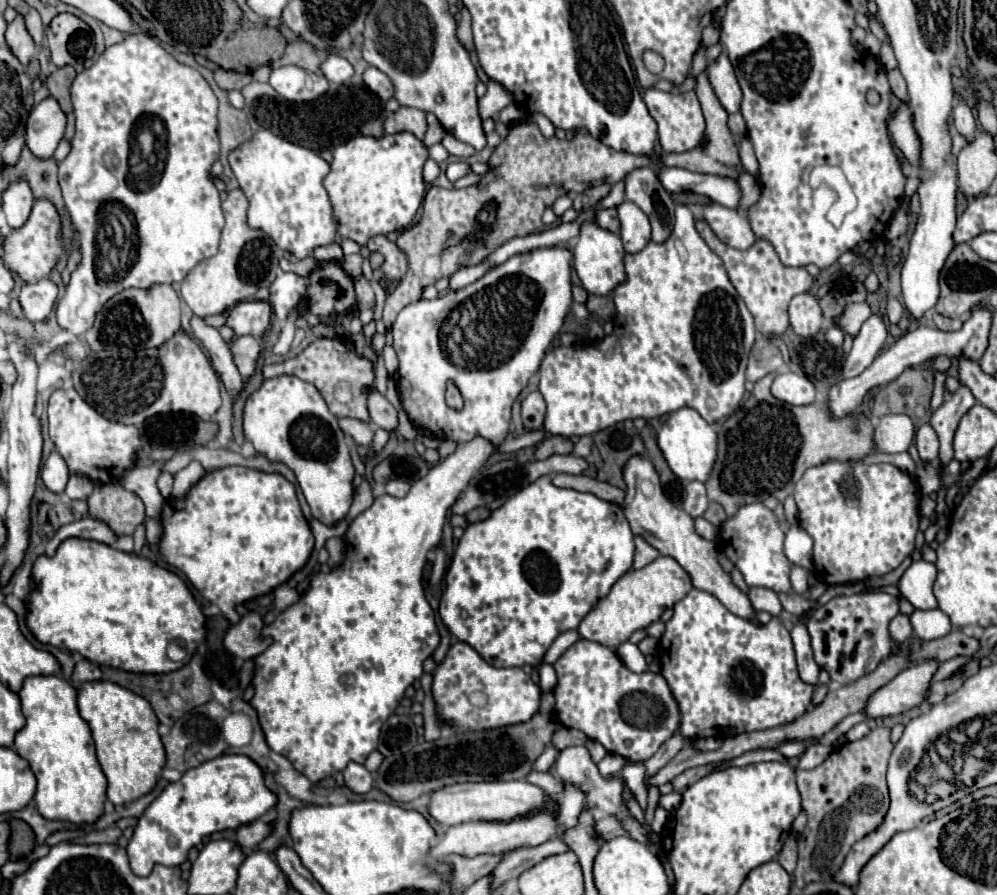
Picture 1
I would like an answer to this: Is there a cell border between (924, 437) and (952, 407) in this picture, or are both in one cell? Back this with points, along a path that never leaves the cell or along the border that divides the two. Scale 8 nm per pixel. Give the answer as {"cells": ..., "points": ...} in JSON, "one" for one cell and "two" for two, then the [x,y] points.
{"cells":"two","points":[[930,423],[931,426],[935,429],[935,432],[937,432],[937,436],[939,437],[939,463]]}

